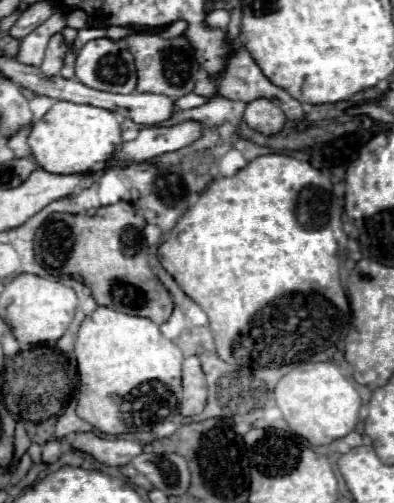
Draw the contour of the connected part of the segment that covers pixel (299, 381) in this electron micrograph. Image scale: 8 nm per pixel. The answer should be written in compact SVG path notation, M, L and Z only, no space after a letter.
M332 362L296 364L274 388L274 400L282 410L288 426L306 438L312 446L330 444L350 434L358 424L360 394L350 378L346 378Z

